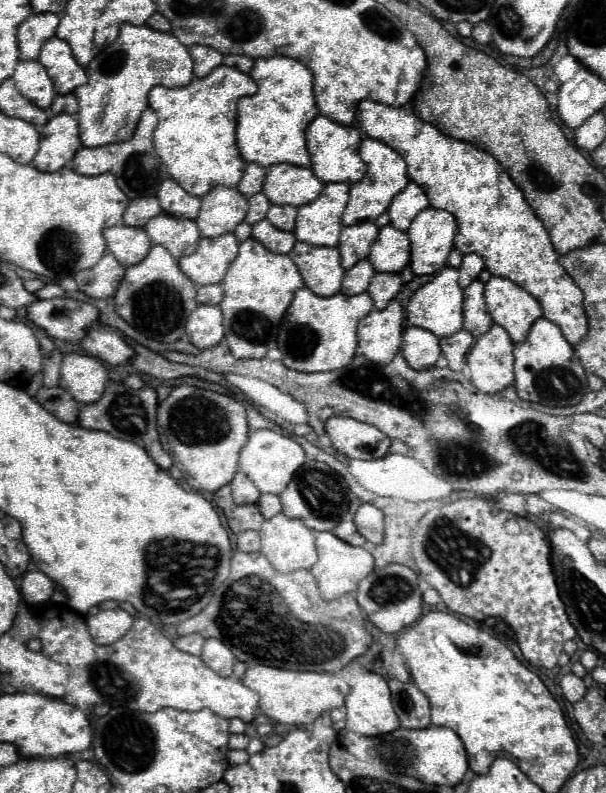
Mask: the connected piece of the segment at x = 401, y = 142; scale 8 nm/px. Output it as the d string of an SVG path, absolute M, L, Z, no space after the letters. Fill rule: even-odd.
M363 99L357 105L355 123L365 131L365 135L387 143L405 159L409 179L423 185L433 207L441 207L455 215L459 223L455 249L461 253L479 253L493 275L507 277L529 291L535 299L539 297L543 315L561 327L571 345L581 343L587 335L583 291L559 265L559 253L553 249L541 219L493 155L467 141L441 133L431 123L419 119L409 107L381 105Z

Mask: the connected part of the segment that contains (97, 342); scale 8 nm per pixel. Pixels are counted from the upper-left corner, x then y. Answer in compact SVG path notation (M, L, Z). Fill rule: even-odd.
M87 329L81 347L89 355L111 365L125 363L133 357L133 349L125 343L125 339L117 331L111 329Z

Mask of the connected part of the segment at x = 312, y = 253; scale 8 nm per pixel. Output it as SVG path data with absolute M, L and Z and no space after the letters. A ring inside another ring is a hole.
M297 241L289 253L295 265L299 267L305 285L315 295L335 295L341 289L343 265L337 247L315 247L303 241Z

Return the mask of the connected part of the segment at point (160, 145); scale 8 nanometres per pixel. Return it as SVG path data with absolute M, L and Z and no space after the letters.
M219 65L207 77L193 79L185 87L157 85L149 93L149 107L157 113L159 123L153 135L157 155L167 167L167 173L187 191L203 197L213 185L235 187L243 175L245 161L235 143L237 99L253 95L255 81L229 65Z

